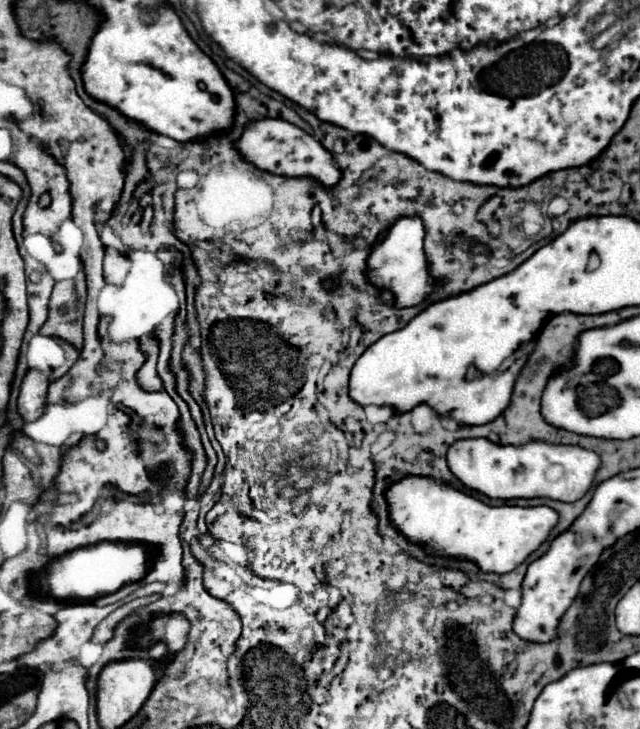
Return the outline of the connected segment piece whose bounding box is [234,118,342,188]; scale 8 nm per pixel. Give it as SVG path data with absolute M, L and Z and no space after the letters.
M262 118L262 120L254 120L254 124L246 124L242 136L234 142L234 146L238 148L238 152L242 152L242 158L246 162L272 174L312 176L320 180L326 188L334 186L342 178L330 152L324 150L324 146L318 140L314 140L310 134L306 134L304 130L282 118Z

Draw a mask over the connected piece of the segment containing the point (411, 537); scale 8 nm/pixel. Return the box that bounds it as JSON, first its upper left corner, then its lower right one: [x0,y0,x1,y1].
[386,476,558,572]

